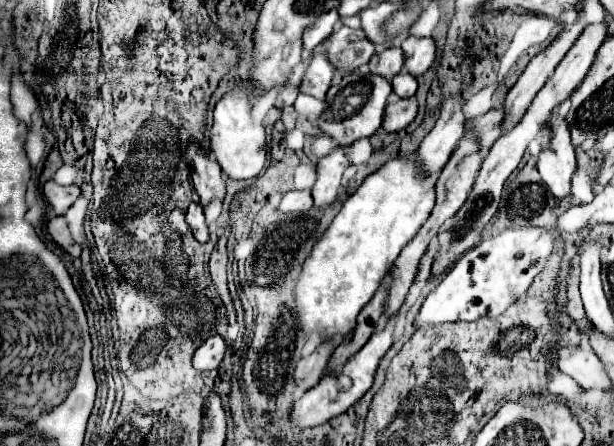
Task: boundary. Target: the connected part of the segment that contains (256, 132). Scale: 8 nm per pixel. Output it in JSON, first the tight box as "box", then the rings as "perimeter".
{"box":[211,81,267,179],"perimeter":[[[243,81],[225,93],[213,111],[215,121],[211,127],[211,151],[215,151],[221,169],[231,179],[253,179],[267,163],[267,135],[265,127],[261,123],[255,123],[251,117],[251,97],[253,85],[249,81]]]}

